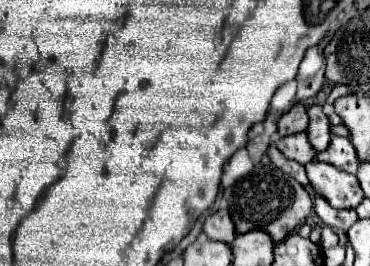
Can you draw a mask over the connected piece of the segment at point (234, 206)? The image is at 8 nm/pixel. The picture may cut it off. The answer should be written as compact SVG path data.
M273 164L255 166L253 172L229 188L225 196L229 200L229 212L237 234L245 234L249 230L265 230L273 242L281 242L281 236L291 234L313 212L313 200L307 190Z

